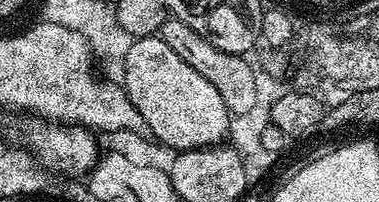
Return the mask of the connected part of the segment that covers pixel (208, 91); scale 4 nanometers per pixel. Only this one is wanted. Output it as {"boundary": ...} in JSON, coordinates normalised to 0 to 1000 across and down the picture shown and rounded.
{"boundary":[[[422,178],[354,188],[327,302],[332,470],[369,554],[377,629],[451,723],[451,748],[541,743],[599,678],[612,569],[591,495],[580,495],[580,455],[517,337],[485,317]]]}

